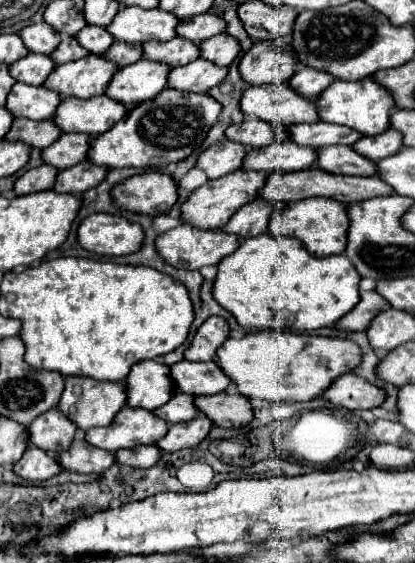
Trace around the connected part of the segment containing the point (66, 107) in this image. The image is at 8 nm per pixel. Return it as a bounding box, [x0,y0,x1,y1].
[53,96,125,134]

